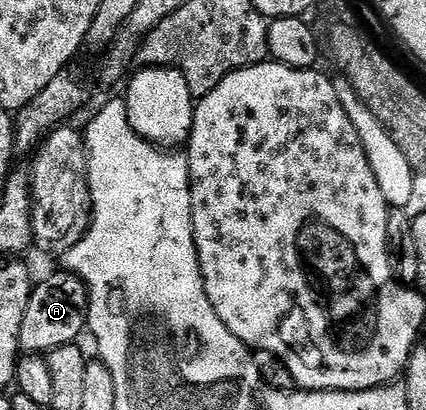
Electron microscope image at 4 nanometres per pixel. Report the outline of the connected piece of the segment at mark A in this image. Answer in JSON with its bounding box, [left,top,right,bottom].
[19,270,89,354]

